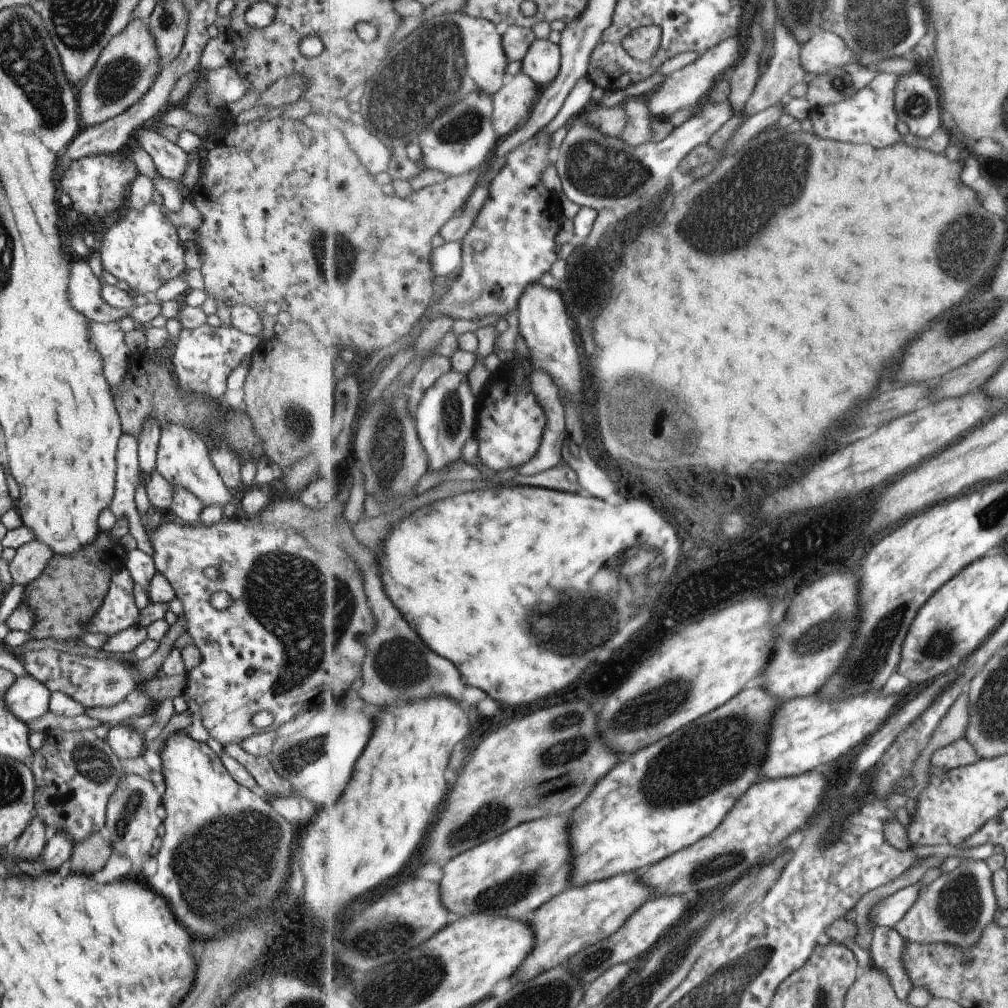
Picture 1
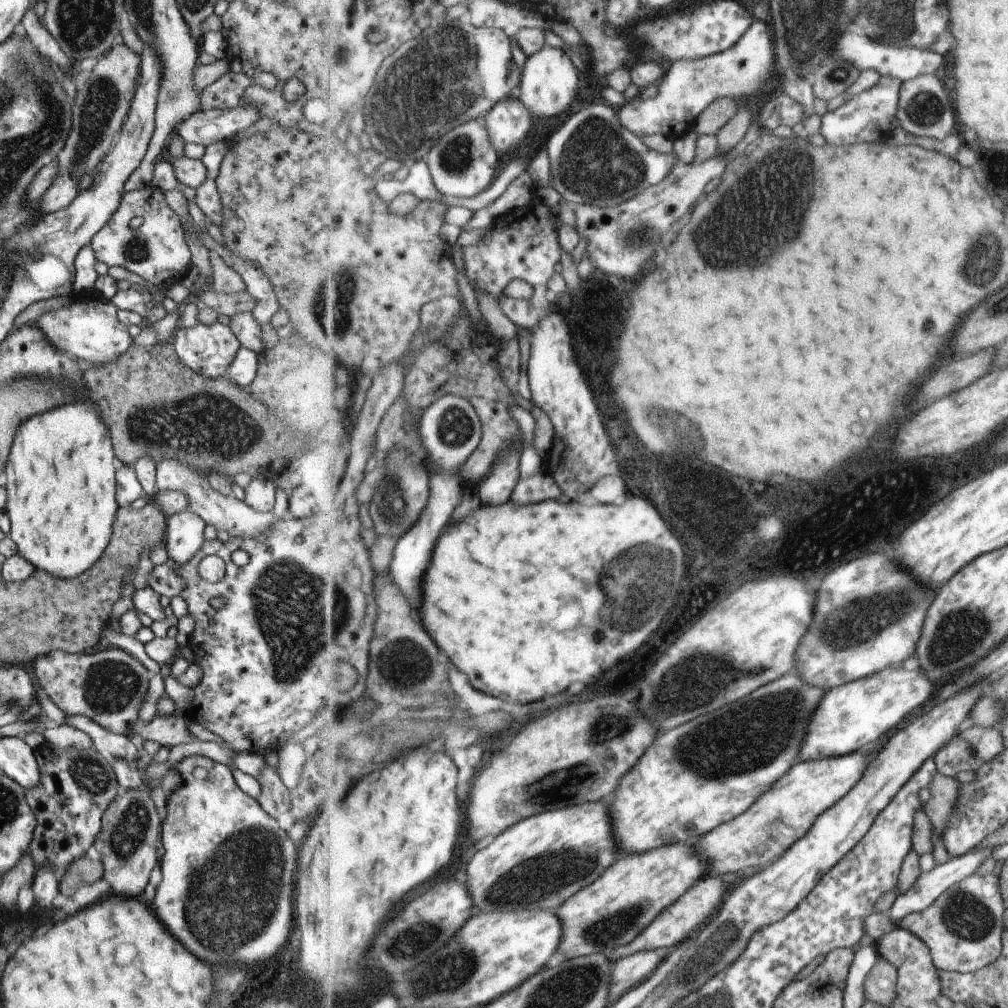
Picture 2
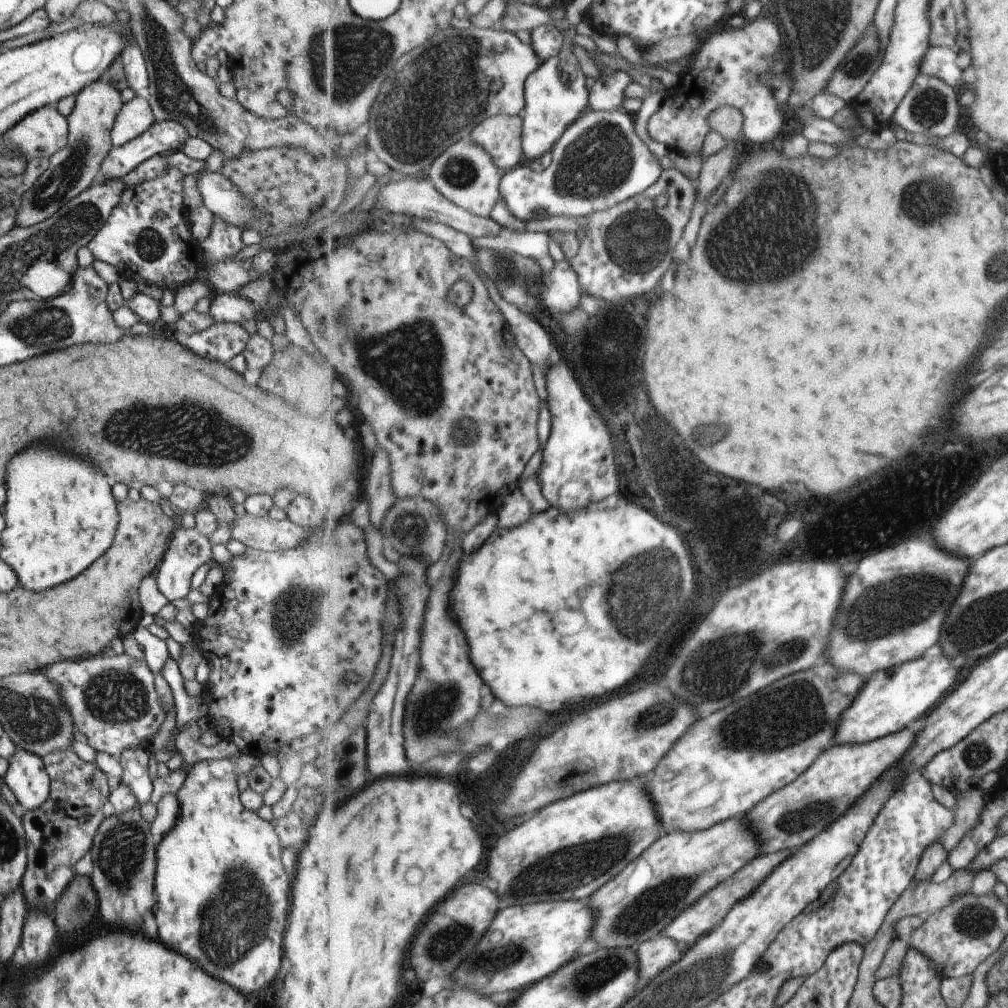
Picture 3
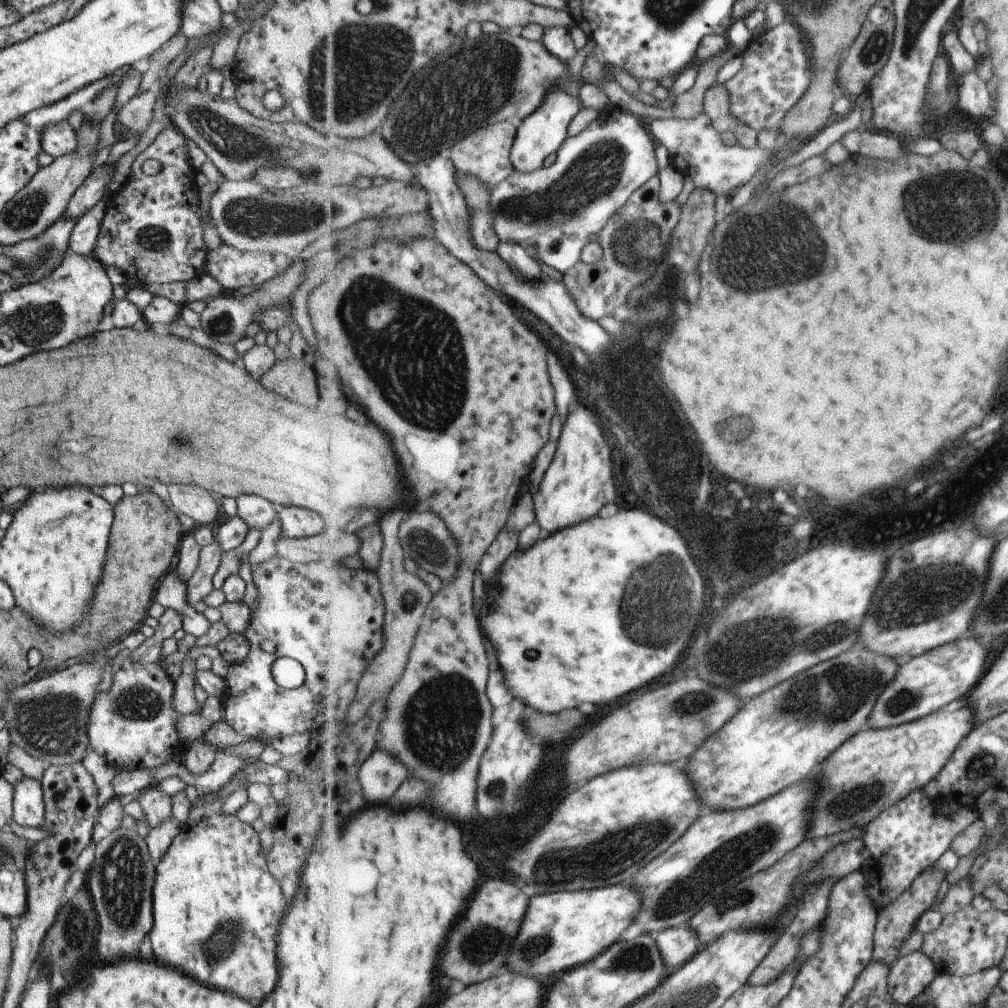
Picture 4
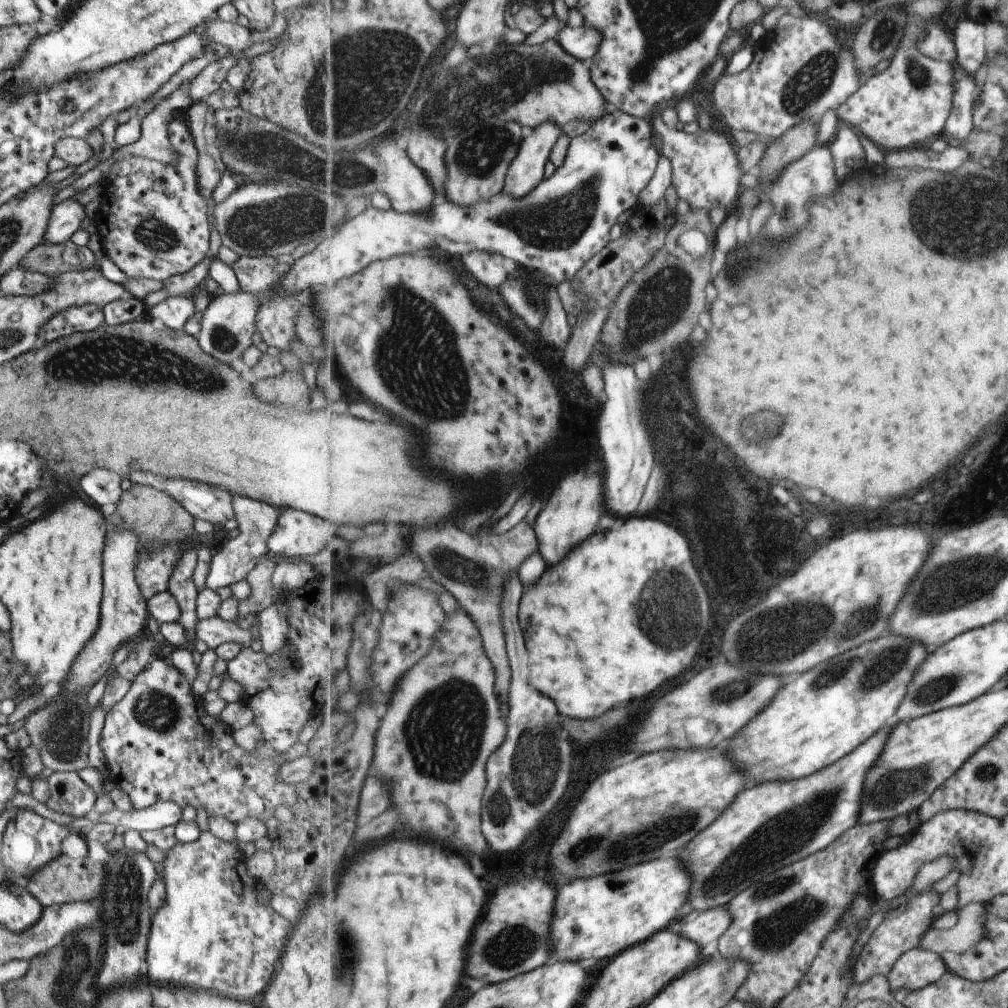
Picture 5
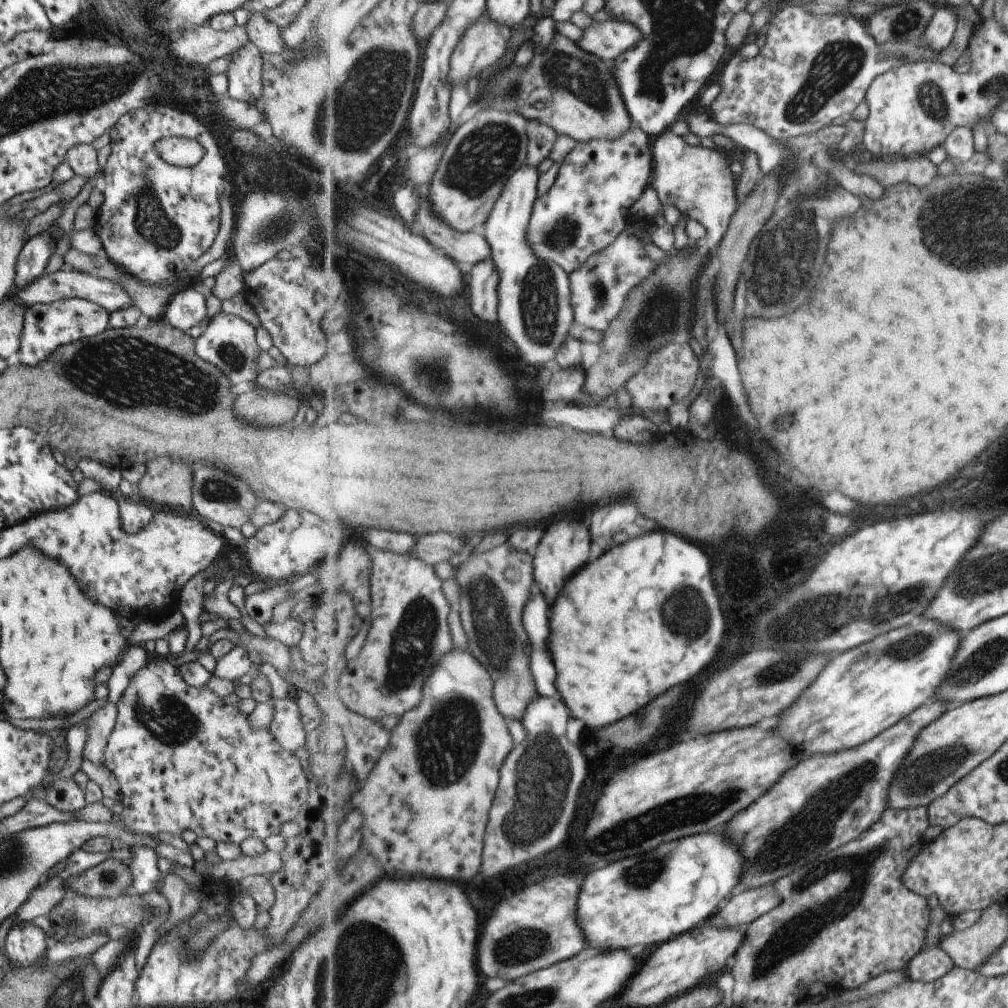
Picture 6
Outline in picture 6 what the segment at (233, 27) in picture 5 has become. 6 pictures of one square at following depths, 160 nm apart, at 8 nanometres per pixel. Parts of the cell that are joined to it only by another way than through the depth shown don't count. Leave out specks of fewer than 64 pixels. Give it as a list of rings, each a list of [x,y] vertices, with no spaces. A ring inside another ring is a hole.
[[[247,42],[231,56],[227,74],[227,95],[236,101],[254,105],[261,94],[262,60],[259,50]]]

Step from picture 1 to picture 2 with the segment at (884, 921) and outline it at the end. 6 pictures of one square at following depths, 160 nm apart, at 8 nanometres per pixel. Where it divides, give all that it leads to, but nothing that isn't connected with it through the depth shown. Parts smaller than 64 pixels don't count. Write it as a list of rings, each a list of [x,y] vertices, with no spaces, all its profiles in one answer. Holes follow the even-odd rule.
[[[983,849],[971,852],[962,857],[954,857],[948,863],[937,865],[930,871],[922,871],[914,887],[897,896],[889,908],[892,921],[900,926],[906,916],[924,911],[934,900],[945,894],[951,885],[971,876],[990,857],[991,851]]]

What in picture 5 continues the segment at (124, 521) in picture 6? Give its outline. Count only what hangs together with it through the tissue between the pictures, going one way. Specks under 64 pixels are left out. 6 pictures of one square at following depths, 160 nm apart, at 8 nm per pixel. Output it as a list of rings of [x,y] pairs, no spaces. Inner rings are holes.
[[[124,529],[109,531],[105,535],[101,555],[102,597],[96,631],[91,635],[91,640],[85,644],[83,652],[77,654],[77,658],[69,667],[66,679],[60,688],[67,694],[55,695],[24,718],[22,729],[25,729],[30,745],[39,752],[44,769],[49,772],[77,772],[86,766],[87,731],[91,714],[87,706],[87,693],[101,676],[106,675],[111,667],[113,652],[121,644],[145,633],[148,615],[146,600],[139,596],[139,589],[134,579],[137,546],[137,537],[133,536],[133,533],[125,532]]]

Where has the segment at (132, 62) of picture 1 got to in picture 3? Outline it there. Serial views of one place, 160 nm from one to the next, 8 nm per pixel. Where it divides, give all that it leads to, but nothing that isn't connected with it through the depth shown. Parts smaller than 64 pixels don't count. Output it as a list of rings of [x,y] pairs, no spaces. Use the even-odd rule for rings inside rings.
[[[97,79],[75,95],[73,109],[66,116],[68,133],[65,146],[48,158],[44,173],[22,194],[19,208],[15,211],[15,225],[26,227],[53,216],[63,204],[95,182],[100,174],[101,161],[112,147],[112,124],[123,104],[119,93],[112,83]]]

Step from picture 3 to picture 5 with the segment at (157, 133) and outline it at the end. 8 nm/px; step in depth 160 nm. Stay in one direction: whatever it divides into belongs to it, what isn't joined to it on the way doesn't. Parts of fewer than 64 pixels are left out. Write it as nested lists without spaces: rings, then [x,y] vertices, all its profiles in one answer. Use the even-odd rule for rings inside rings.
[[[65,199],[52,206],[43,241],[65,242],[83,222],[83,205],[75,199]]]

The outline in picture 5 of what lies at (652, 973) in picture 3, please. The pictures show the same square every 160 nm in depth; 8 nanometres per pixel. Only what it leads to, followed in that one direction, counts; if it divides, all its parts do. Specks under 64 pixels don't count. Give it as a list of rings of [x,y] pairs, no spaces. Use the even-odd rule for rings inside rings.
[[[726,906],[705,910],[700,914],[689,914],[680,926],[679,934],[700,944],[702,956],[711,958],[717,955],[718,938],[732,925],[732,916]]]

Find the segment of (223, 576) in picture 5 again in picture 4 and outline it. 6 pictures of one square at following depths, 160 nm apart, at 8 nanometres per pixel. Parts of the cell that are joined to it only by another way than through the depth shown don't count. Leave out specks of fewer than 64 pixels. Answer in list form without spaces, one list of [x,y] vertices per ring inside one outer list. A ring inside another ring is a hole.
[[[240,494],[235,497],[236,515],[245,522],[248,530],[261,532],[272,520],[277,511],[274,503],[259,495]]]

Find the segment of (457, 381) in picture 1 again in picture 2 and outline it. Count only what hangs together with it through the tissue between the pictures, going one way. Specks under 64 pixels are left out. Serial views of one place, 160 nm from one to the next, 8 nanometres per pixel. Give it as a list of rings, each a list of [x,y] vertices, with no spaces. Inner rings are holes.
[[[447,393],[430,404],[422,414],[418,435],[422,445],[434,463],[434,471],[430,474],[430,497],[427,506],[420,514],[418,521],[398,540],[390,572],[399,588],[411,602],[413,612],[419,612],[421,604],[421,576],[433,548],[451,520],[455,508],[461,504],[466,494],[464,478],[461,476],[463,464],[477,450],[481,442],[481,419],[472,402],[455,393]]]

